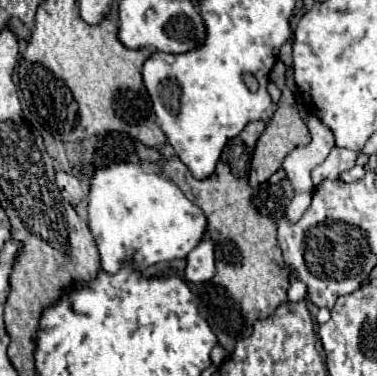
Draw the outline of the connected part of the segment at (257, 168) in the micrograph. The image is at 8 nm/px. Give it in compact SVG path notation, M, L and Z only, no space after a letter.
M276 61L272 73L270 73L270 79L278 85L278 89L282 91L282 97L280 97L280 103L278 103L278 111L274 113L274 117L268 121L264 133L260 135L258 143L256 143L256 151L254 151L254 157L252 157L252 167L250 167L250 185L252 187L258 187L262 183L266 183L280 167L282 167L282 161L286 159L286 155L294 149L294 147L300 147L300 145L306 145L310 143L310 133L308 133L308 127L306 123L302 121L300 113L298 113L298 105L296 105L296 99L292 95L292 91L286 87L286 79L284 79L284 71L286 71L286 65L282 61Z

